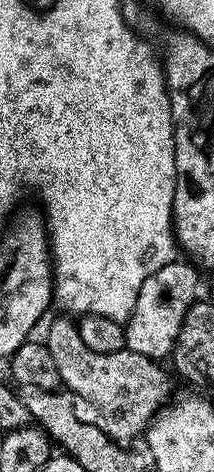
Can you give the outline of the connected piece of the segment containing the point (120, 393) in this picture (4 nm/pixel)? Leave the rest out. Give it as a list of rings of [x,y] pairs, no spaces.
[[[60,314],[49,326],[48,333],[42,336],[42,343],[50,350],[50,358],[54,358],[54,366],[58,368],[60,383],[73,397],[81,396],[86,403],[93,404],[100,411],[99,419],[109,438],[117,442],[131,441],[128,439],[139,432],[141,435],[156,413],[169,403],[168,376],[157,361],[142,354],[127,350],[114,354],[94,354],[94,350],[89,350],[82,343],[82,334],[78,334],[76,326],[75,319]]]

